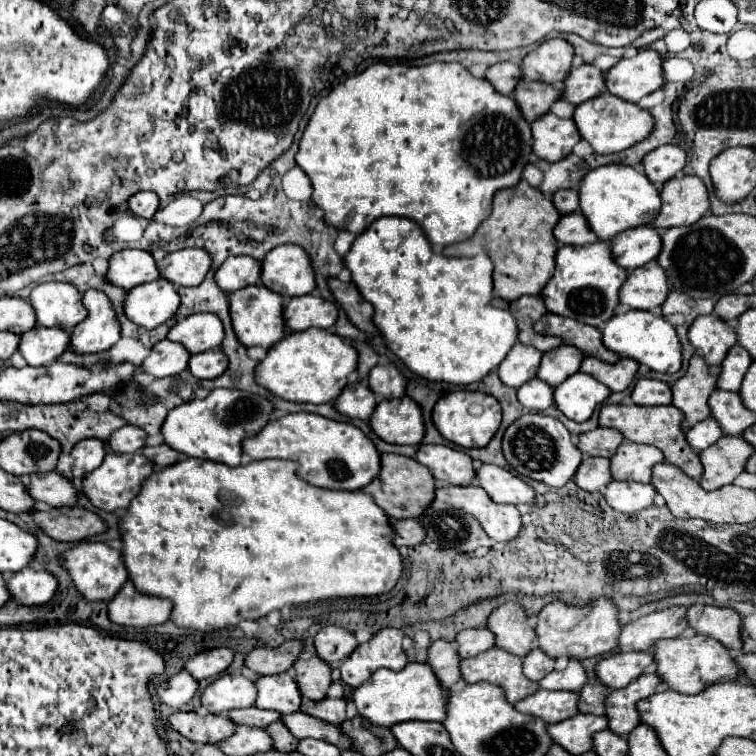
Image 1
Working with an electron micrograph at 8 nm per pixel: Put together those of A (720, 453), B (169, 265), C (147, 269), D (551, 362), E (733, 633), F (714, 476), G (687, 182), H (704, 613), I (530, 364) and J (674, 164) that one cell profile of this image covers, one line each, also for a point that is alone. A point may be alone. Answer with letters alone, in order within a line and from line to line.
A F
B
C
D
E H
G
I
J

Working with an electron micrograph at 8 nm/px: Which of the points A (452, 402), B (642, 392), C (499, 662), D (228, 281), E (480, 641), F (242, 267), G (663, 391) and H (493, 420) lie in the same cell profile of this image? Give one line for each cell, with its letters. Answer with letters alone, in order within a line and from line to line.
A H
B G
C
D F
E

